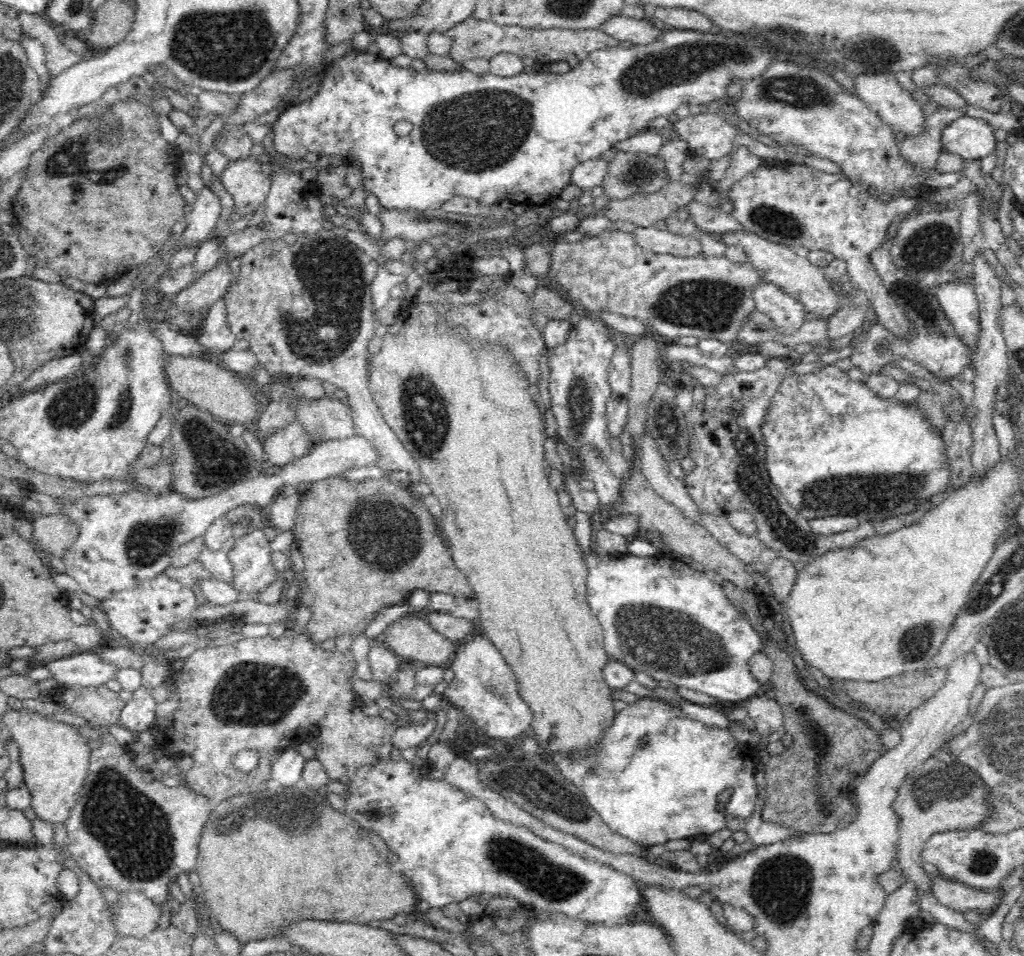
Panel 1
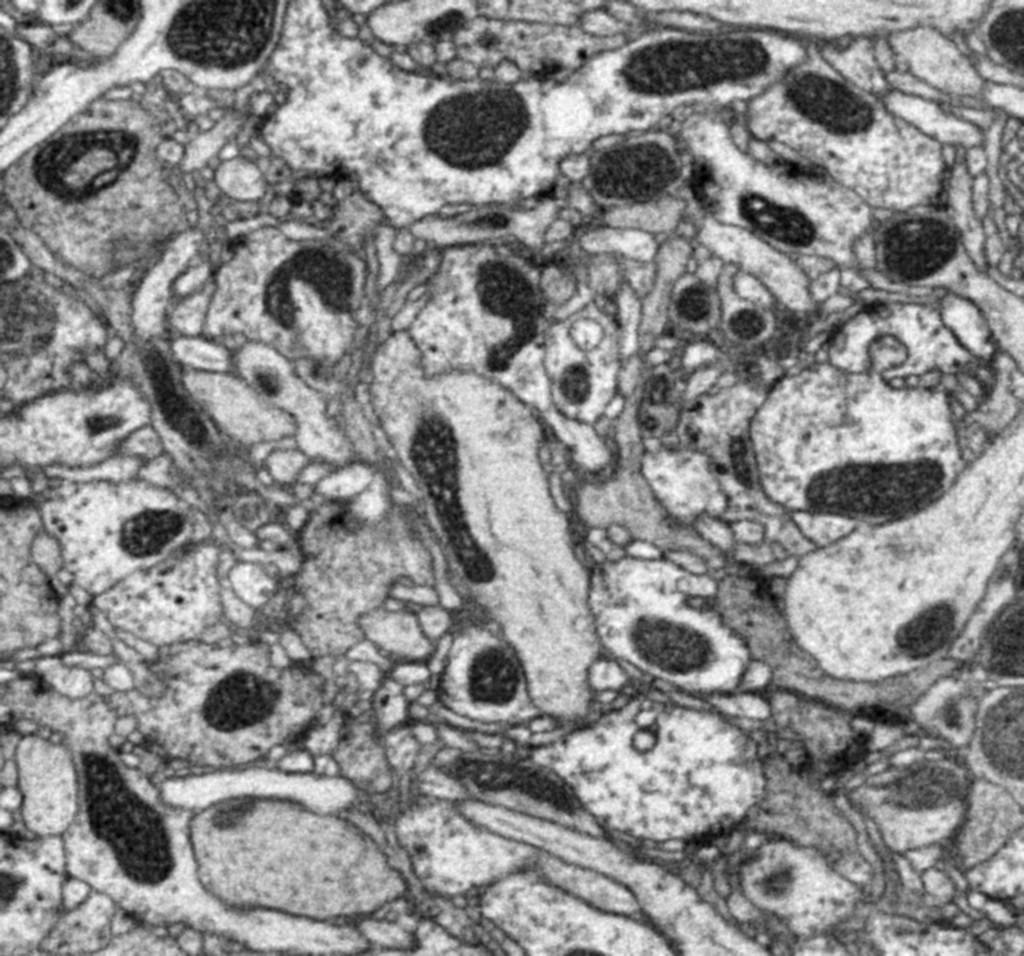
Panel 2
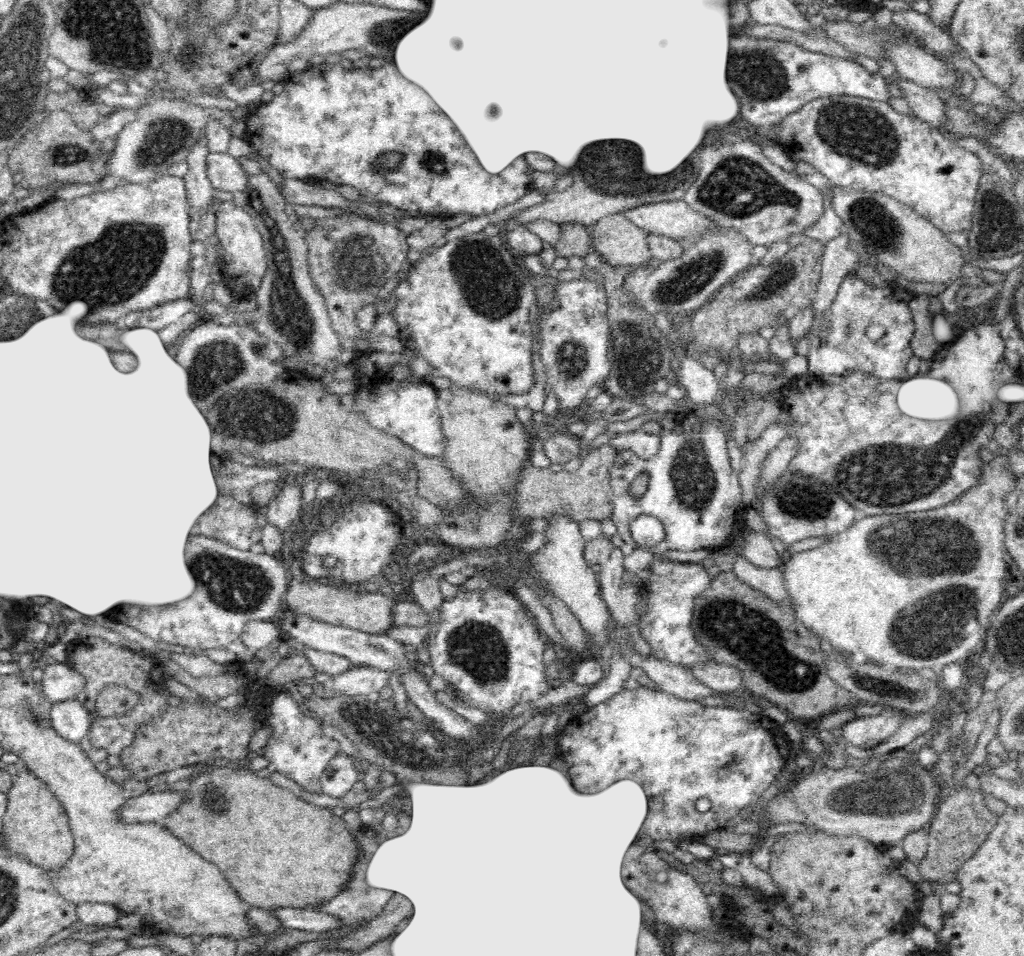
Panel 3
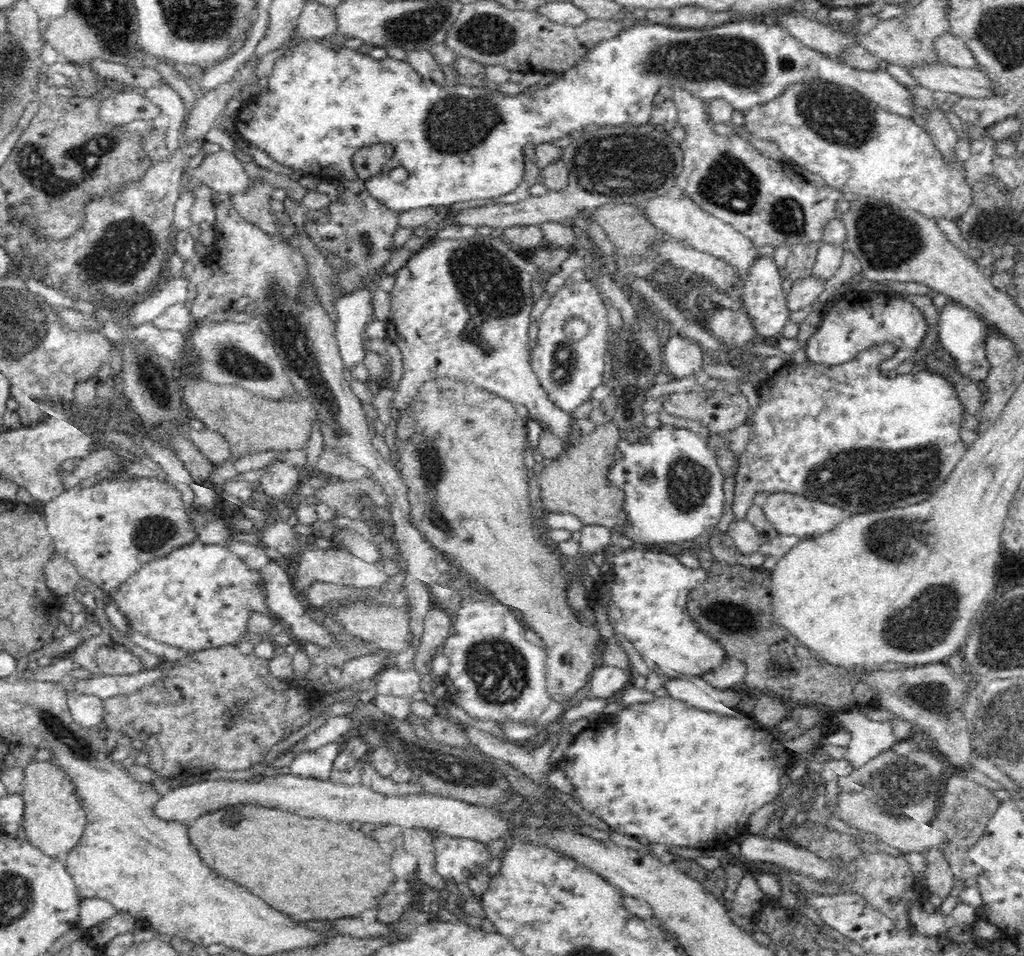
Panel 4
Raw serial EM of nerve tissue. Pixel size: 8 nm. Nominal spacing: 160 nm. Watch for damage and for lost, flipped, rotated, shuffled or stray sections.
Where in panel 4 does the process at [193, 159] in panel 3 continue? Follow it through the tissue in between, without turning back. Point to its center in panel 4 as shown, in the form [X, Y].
[206, 111]

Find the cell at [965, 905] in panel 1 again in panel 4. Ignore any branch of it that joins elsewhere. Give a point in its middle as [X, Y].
[939, 877]

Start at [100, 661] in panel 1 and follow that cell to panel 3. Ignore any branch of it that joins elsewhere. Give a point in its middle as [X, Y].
[71, 718]

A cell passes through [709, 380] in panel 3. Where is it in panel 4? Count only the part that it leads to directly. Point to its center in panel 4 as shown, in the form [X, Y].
[683, 358]

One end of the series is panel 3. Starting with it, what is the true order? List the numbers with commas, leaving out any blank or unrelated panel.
3, 4, 2, 1

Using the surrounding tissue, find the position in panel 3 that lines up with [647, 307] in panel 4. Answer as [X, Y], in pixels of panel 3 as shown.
[658, 312]

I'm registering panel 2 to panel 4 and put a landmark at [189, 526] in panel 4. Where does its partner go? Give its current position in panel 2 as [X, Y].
[178, 521]

